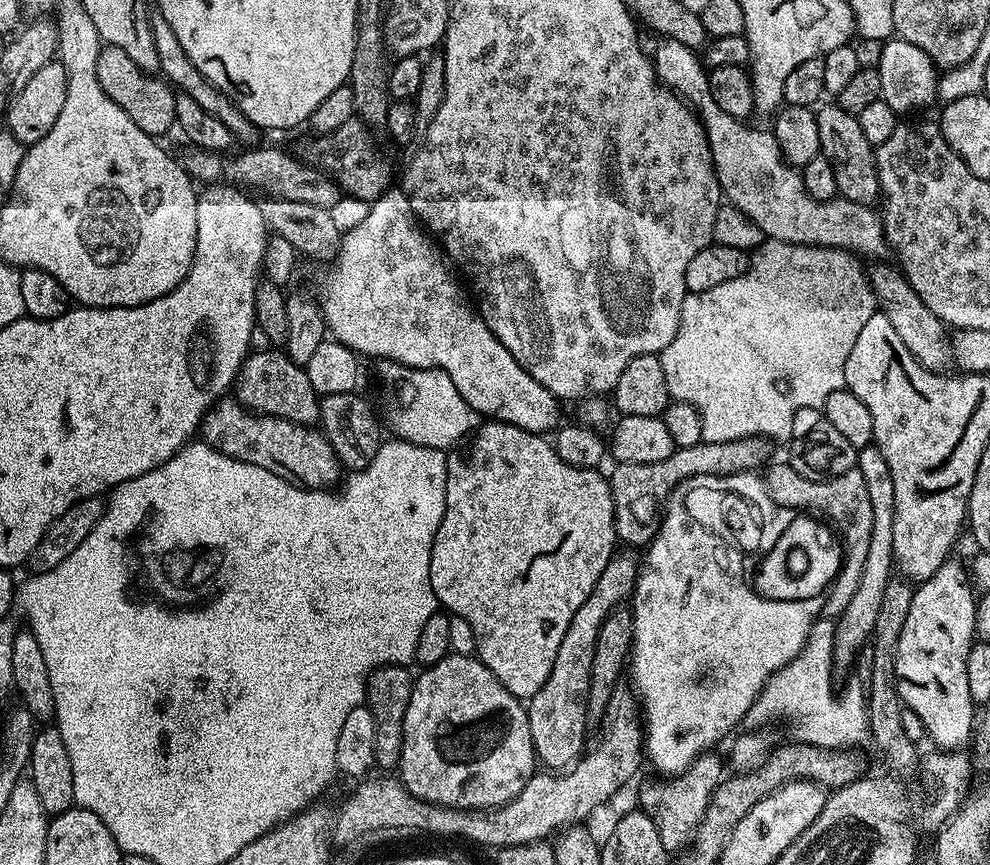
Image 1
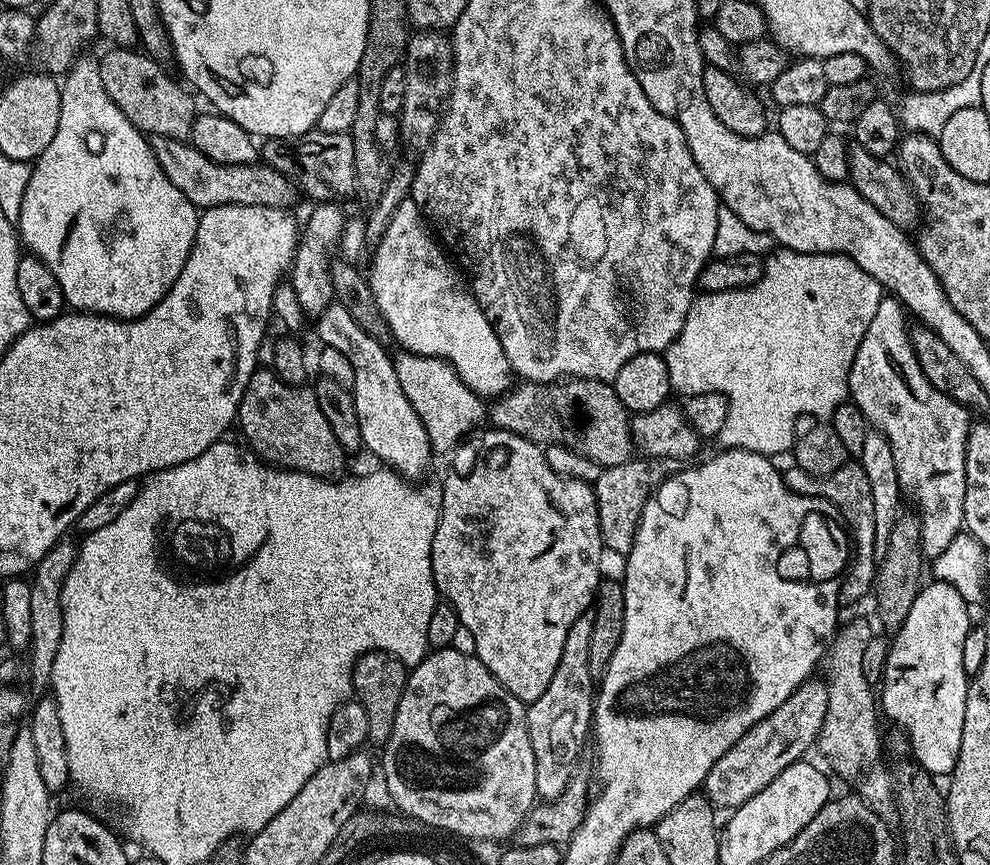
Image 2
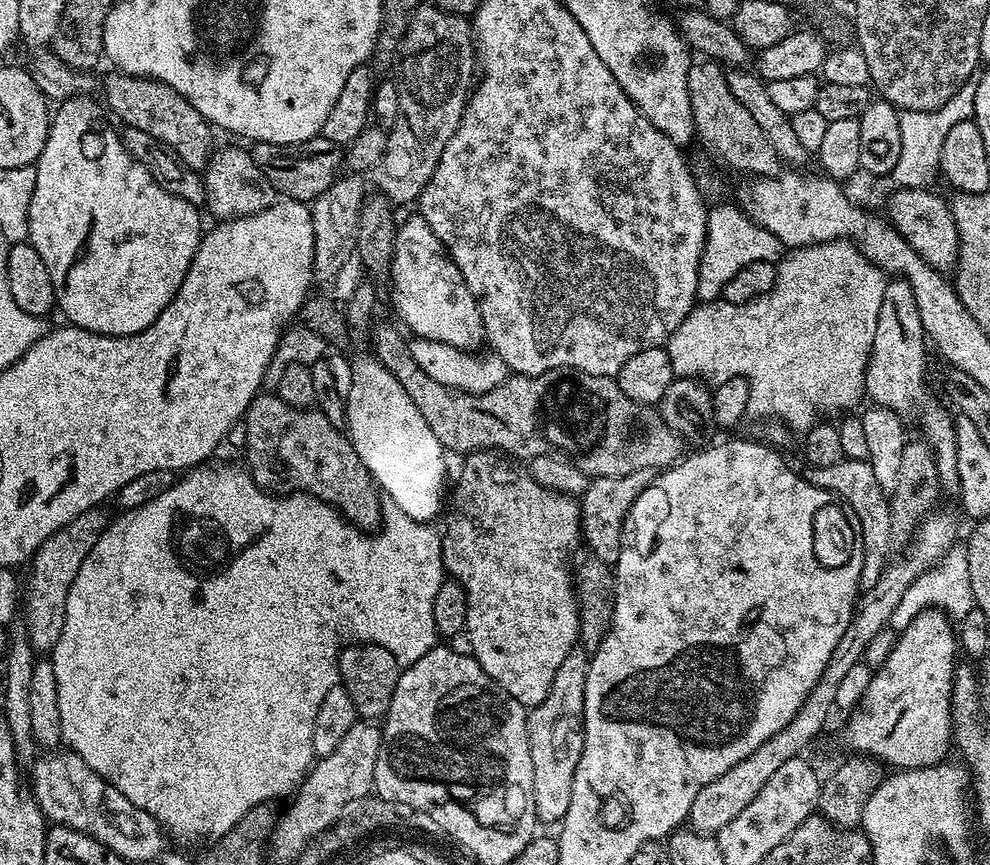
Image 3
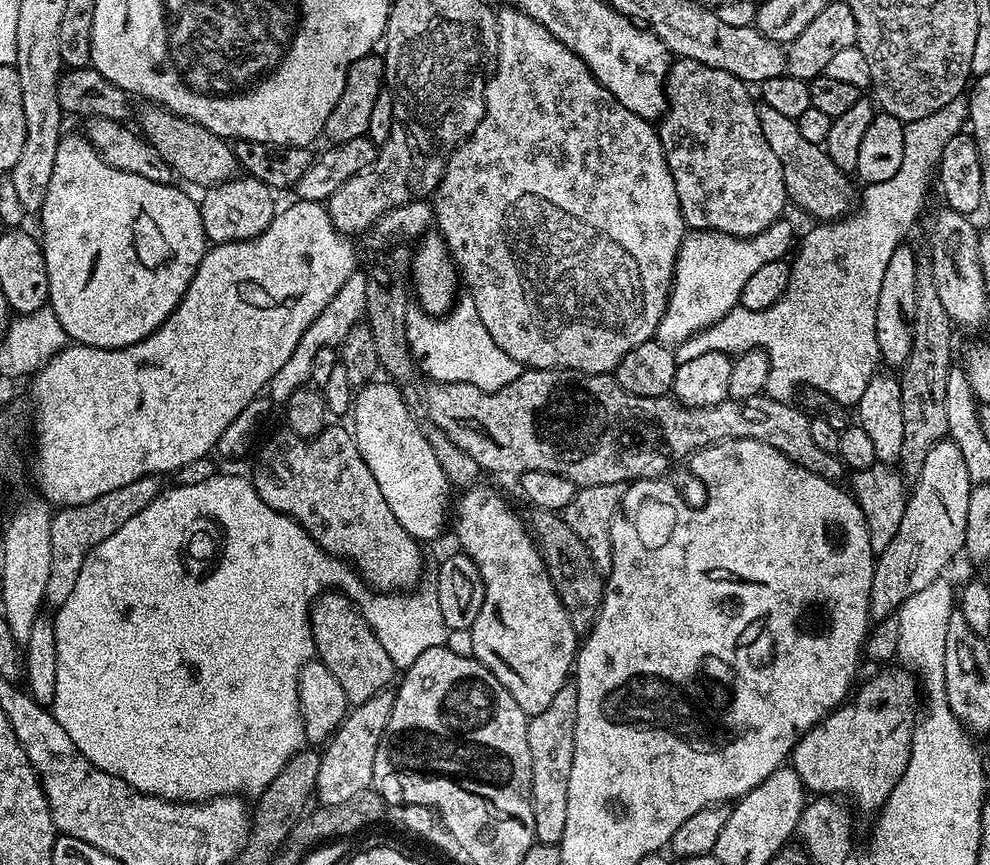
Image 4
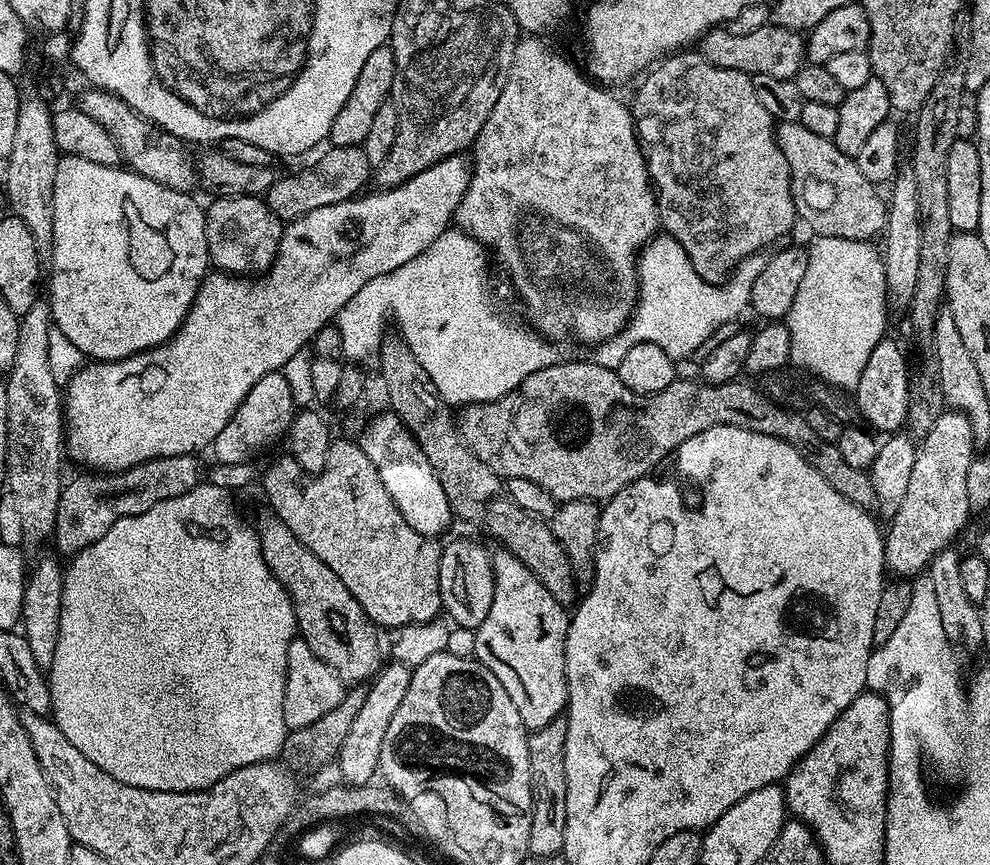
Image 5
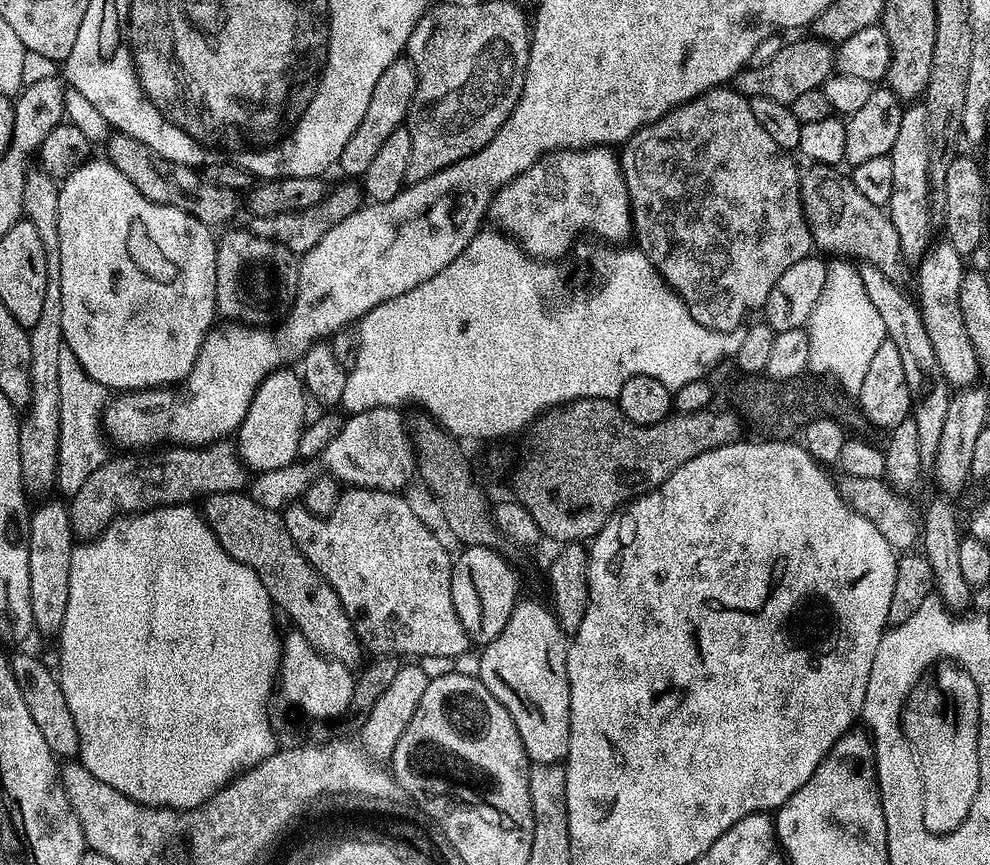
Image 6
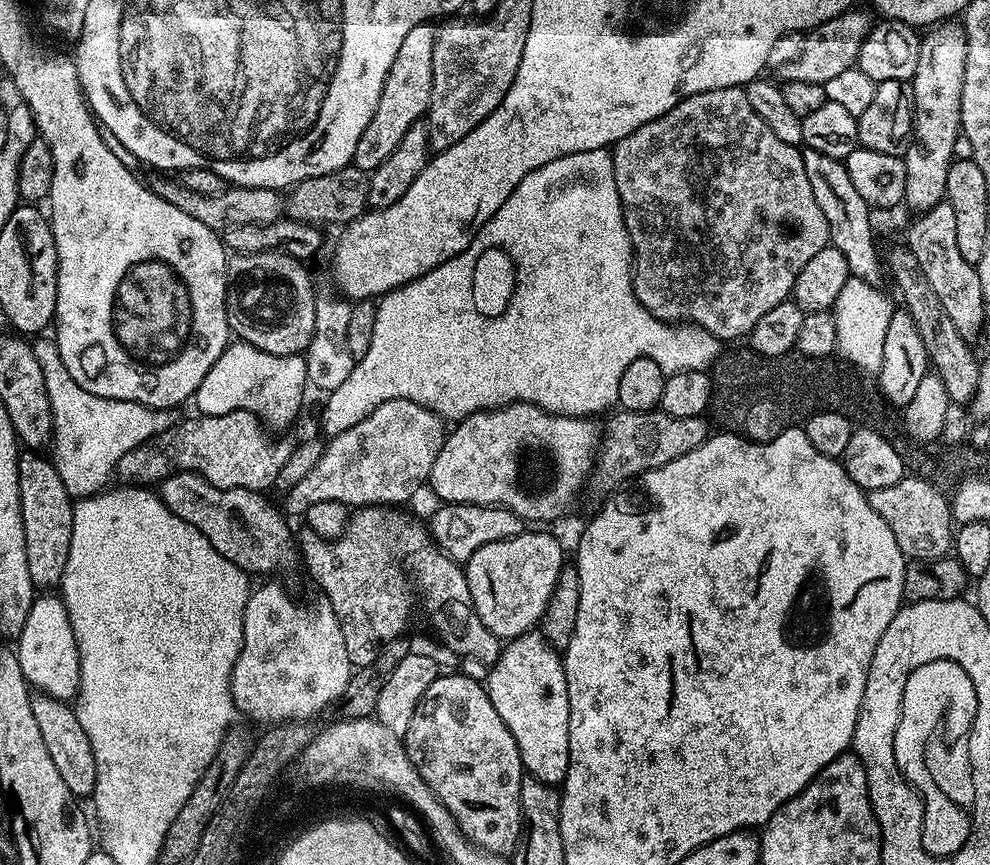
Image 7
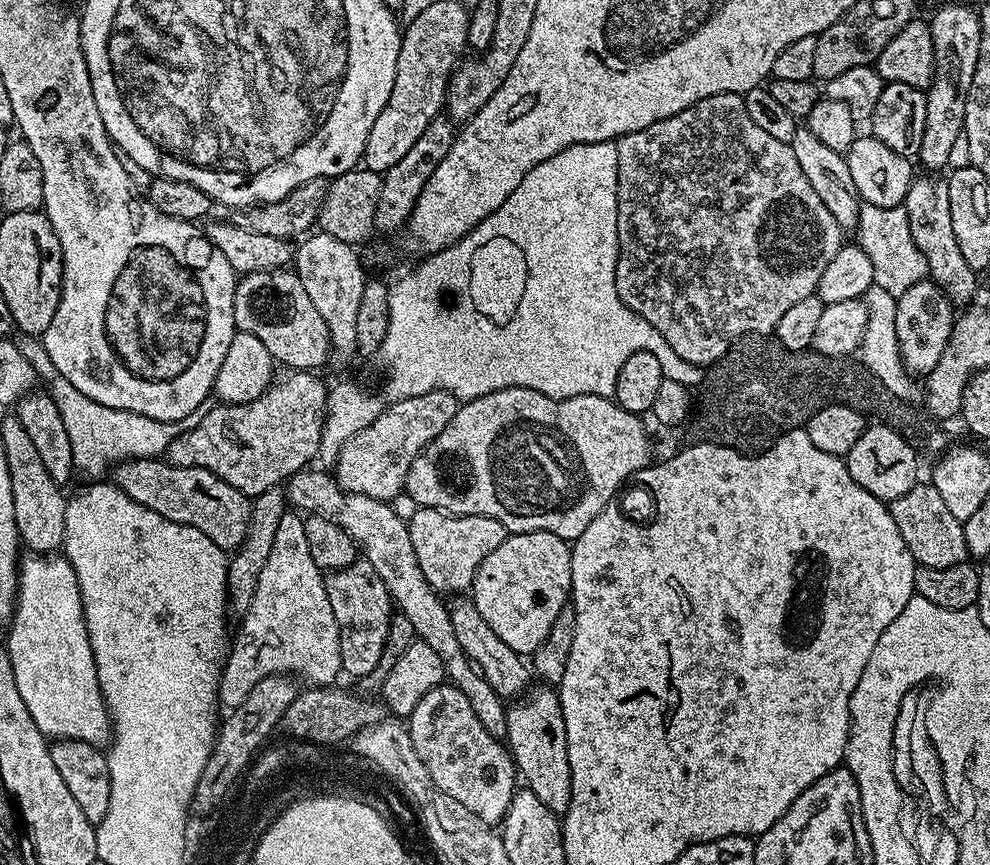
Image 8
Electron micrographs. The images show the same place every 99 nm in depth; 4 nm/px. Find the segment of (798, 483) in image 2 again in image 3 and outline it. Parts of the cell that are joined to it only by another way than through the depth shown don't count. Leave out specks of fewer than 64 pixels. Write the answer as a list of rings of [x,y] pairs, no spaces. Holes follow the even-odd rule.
[[[845,458],[842,462],[838,462],[838,466],[805,467],[802,474],[814,486],[842,497],[854,510],[854,514],[858,514],[858,522],[862,526],[862,550],[864,551],[860,591],[863,593],[870,590],[870,586],[876,585],[878,578],[882,578],[884,567],[888,565],[894,552],[890,542],[889,493],[884,492],[882,486],[878,486],[878,477],[874,474],[872,467],[868,465],[867,460]]]

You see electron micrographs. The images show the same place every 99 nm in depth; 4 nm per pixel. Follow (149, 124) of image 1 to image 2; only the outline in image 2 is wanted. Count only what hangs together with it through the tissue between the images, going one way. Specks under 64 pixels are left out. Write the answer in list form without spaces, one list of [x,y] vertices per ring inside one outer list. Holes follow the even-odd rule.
[[[116,46],[110,48],[110,51],[104,56],[99,57],[99,73],[106,94],[110,95],[114,104],[126,114],[126,118],[130,119],[131,124],[145,135],[170,137],[183,141],[189,139],[198,112],[191,96],[163,71],[165,69],[159,63],[149,58],[145,53],[134,51],[136,50],[132,48]]]

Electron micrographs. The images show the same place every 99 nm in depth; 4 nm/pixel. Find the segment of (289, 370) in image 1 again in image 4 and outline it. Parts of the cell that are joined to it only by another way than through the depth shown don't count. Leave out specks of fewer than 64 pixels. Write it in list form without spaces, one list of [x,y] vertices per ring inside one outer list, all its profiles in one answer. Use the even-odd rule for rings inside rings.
[[[324,427],[310,440],[303,440],[298,434],[287,430],[281,430],[277,436],[270,437],[261,446],[256,456],[256,465],[250,471],[254,490],[258,498],[266,502],[266,506],[298,521],[306,534],[310,534],[310,538],[322,546],[322,550],[349,561],[369,589],[387,593],[411,589],[421,579],[420,571],[424,568],[424,556],[420,553],[421,541],[404,530],[390,510],[389,503],[379,490],[377,479],[359,453],[353,433],[347,427],[332,427]]]

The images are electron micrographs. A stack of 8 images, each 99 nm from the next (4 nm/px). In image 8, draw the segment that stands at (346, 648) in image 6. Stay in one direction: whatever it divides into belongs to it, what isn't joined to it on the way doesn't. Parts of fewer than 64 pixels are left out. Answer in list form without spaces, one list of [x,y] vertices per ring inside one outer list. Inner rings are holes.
[[[128,459],[121,460],[114,468],[114,483],[134,502],[162,514],[162,518],[170,518],[170,522],[178,522],[186,526],[194,526],[194,530],[202,530],[214,546],[225,550],[235,550],[248,536],[248,529],[252,523],[252,500],[242,495],[234,486],[222,482],[210,470],[205,468],[187,468],[177,464],[169,464],[167,459]]]

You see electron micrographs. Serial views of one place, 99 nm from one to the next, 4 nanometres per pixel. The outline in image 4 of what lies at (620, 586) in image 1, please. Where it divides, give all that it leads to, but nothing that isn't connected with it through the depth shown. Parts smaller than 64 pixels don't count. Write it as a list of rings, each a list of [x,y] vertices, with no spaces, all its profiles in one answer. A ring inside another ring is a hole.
[[[569,682],[554,694],[550,706],[528,722],[528,745],[530,746],[530,790],[534,810],[536,839],[542,844],[559,845],[562,832],[566,830],[566,798],[570,798],[570,766],[574,766],[574,726],[578,722],[578,694],[575,683]]]

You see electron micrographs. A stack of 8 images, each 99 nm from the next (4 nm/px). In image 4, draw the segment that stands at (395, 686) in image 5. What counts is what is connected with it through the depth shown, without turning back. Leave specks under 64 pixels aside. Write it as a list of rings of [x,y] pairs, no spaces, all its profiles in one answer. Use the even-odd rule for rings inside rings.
[[[385,690],[374,694],[374,698],[355,705],[340,723],[331,740],[323,745],[314,793],[315,799],[321,805],[338,806],[342,802],[350,802],[355,796],[361,796],[372,788],[374,754],[382,742],[386,722],[390,722],[390,710],[394,710],[395,697],[395,691]]]

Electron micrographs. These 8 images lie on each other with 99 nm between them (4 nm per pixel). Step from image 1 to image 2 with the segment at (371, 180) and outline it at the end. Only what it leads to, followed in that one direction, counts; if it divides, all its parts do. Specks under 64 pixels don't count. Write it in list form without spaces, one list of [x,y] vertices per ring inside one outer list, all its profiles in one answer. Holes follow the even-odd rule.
[[[313,130],[299,139],[268,138],[262,144],[262,160],[269,168],[281,172],[303,195],[305,192],[312,202],[332,202],[340,198],[336,196],[348,196],[356,192],[354,142],[349,133],[326,134]]]

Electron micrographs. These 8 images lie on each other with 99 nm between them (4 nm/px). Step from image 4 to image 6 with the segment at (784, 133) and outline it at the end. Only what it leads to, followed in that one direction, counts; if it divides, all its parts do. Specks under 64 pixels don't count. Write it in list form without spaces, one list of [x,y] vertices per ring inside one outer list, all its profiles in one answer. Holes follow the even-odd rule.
[[[824,162],[803,169],[800,177],[800,196],[804,199],[804,215],[812,230],[812,239],[824,248],[834,248],[838,254],[861,256],[861,261],[878,266],[886,278],[899,281],[902,257],[894,222],[881,205],[870,202],[852,180],[851,175],[835,172]]]

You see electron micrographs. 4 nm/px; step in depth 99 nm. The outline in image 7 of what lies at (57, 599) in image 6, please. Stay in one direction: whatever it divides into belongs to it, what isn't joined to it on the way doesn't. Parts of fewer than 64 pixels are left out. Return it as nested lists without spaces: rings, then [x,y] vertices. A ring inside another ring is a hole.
[[[24,450],[20,453],[18,494],[22,510],[22,530],[26,538],[26,570],[30,570],[30,578],[37,589],[55,589],[66,570],[66,558],[70,558],[74,500],[62,484],[53,461],[36,450]]]

